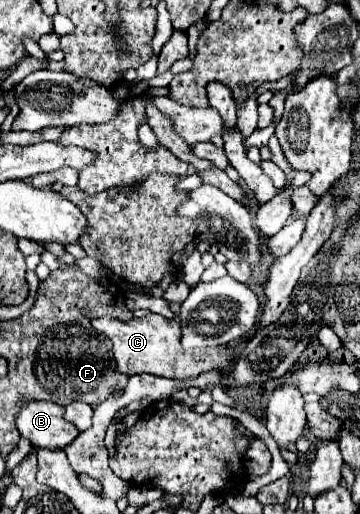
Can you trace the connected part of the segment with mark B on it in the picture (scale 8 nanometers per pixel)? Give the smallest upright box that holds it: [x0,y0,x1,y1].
[16,399,78,449]

